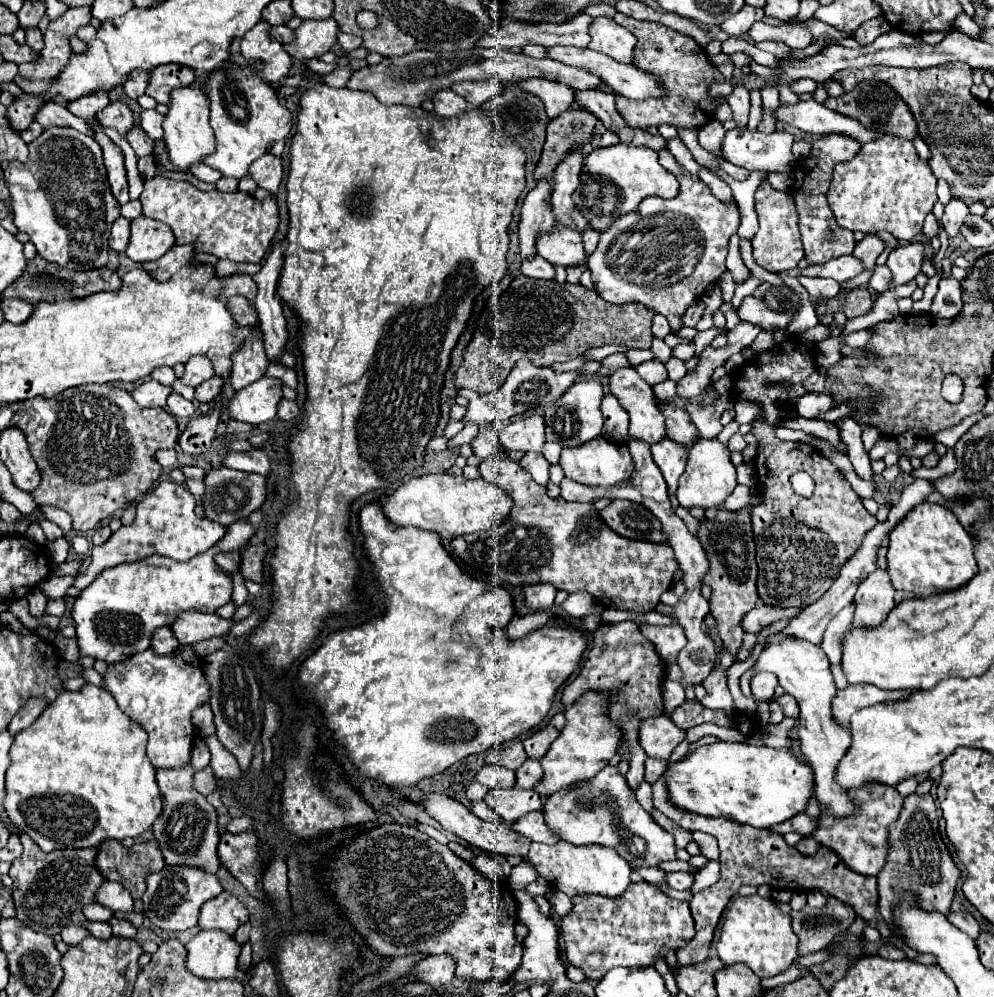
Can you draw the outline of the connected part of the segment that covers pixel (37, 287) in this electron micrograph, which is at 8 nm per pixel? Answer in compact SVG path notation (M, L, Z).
M36 256L34 260L30 260L26 264L26 270L20 276L20 280L10 284L2 292L2 296L20 298L30 304L38 304L40 300L56 302L56 300L64 300L64 298L84 298L84 296L90 296L96 292L114 292L120 288L120 284L122 284L122 278L108 268L98 268L92 272L72 272L68 268L56 268L56 264L48 264L46 260L40 260L40 256Z

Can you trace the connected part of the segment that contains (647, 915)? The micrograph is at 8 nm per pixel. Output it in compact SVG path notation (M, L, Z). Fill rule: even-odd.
M648 882L628 884L628 888L616 896L616 900L608 900L606 896L576 896L572 898L572 904L574 910L570 916L562 918L560 932L566 942L568 964L582 968L588 980L600 980L614 966L654 966L654 958L658 954L666 956L670 948L676 950L680 944L684 944L684 940L690 940L694 932L688 902L668 898Z

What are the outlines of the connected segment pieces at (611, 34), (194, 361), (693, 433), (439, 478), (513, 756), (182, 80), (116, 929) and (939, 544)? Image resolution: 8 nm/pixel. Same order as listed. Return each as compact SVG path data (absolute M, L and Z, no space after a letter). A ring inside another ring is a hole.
M596 18L592 22L590 36L592 42L588 44L588 48L608 54L616 62L624 62L624 64L632 62L636 36L626 28L618 26L612 18Z
M192 356L188 362L186 362L186 372L184 376L180 378L186 386L198 386L206 380L210 380L214 376L214 368L212 368L212 362L206 358L206 356Z
M658 402L658 408L666 418L666 436L684 446L694 444L694 440L698 438L698 430L690 422L690 416L674 402Z
M444 472L418 476L404 482L394 494L386 498L382 510L396 526L416 526L422 530L450 534L456 538L472 532L492 530L504 524L512 510L512 504L514 502L510 494L498 488L496 484L490 484L482 478L464 480L462 476L452 476Z
M520 740L508 744L508 746L506 746L504 750L500 750L500 752L488 752L488 756L486 756L486 762L488 762L488 764L498 764L498 766L504 766L504 768L508 768L508 770L520 768L526 760L528 760L528 756L526 756L524 746L522 746Z
M180 64L152 68L148 86L146 86L146 94L152 96L158 104L168 104L170 92L174 88L190 86L194 84L194 80L196 80L196 72L192 72L190 68L180 68Z
M112 916L112 918L108 920L108 924L112 926L112 934L116 934L116 936L126 936L126 938L136 938L136 932L138 932L138 930L136 930L130 922Z
M922 502L890 532L888 574L896 590L912 592L918 598L928 598L932 594L960 588L972 580L976 572L978 564L974 558L972 536L968 536L954 512L946 506Z

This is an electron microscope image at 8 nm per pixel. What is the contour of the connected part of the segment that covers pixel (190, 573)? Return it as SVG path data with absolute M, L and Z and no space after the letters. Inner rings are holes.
M238 520L238 524L228 526L226 536L220 544L216 544L216 548L194 556L188 562L174 562L166 556L150 556L100 572L96 580L82 590L72 608L80 656L92 656L108 664L116 664L136 652L148 650L150 634L160 626L172 624L178 612L216 612L220 606L228 604L232 596L232 576L216 566L212 556L216 556L216 552L244 548L252 534L254 528L246 520Z

